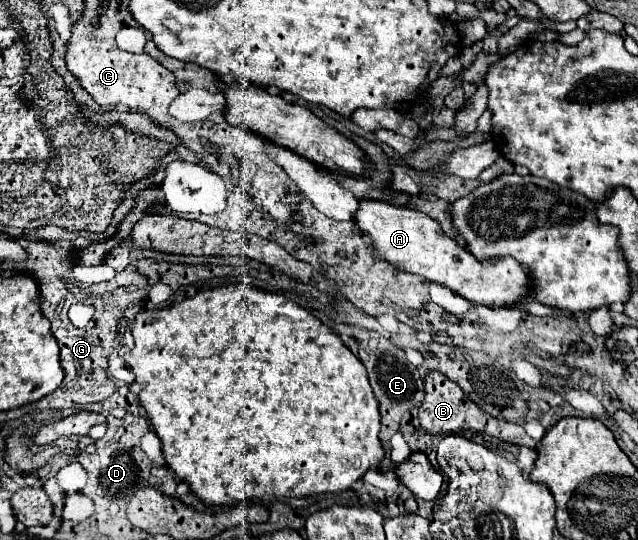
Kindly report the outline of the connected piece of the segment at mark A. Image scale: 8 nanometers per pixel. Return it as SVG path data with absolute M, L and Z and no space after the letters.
M359 200L353 222L361 234L371 236L375 252L391 266L417 274L427 282L443 284L473 304L511 306L527 296L529 276L525 276L525 268L515 258L499 258L485 264L479 262L467 248L459 246L453 238L443 236L439 222L425 212L383 200Z

